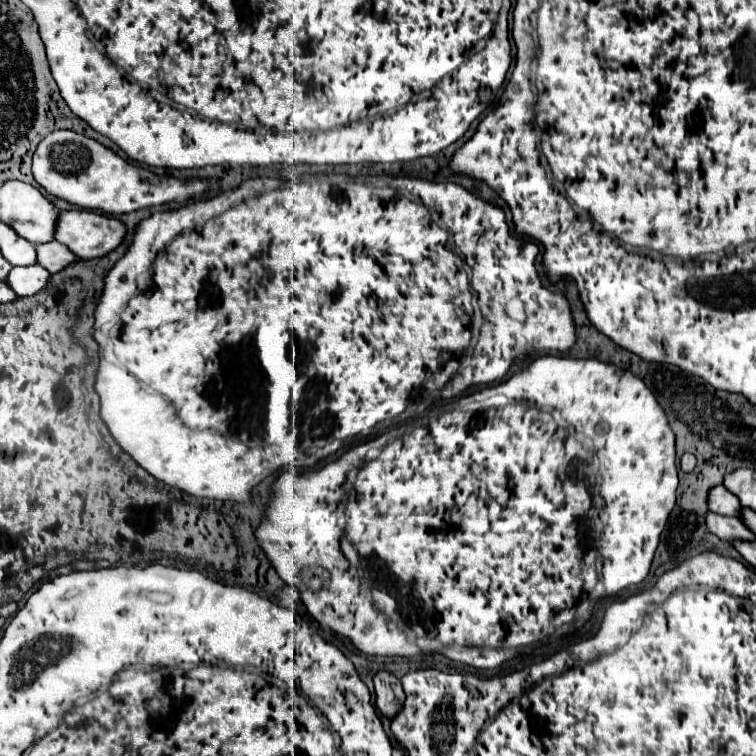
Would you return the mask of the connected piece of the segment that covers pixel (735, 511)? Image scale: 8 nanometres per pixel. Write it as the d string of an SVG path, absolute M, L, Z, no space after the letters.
M725 486L713 488L709 492L709 510L721 516L741 516L741 502L735 494L731 494Z

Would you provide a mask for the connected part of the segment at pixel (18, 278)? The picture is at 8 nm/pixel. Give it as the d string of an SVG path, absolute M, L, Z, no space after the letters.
M39 264L35 266L21 266L21 268L13 268L13 272L9 274L9 280L5 280L19 296L33 296L39 290L43 290L49 282L51 274L49 270L41 268Z

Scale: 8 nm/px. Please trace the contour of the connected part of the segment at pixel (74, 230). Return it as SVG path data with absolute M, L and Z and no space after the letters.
M69 210L59 216L55 240L69 246L79 258L101 258L113 252L127 236L127 226L111 216Z

